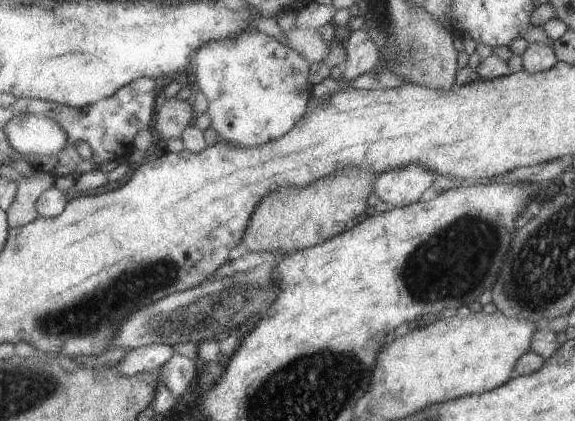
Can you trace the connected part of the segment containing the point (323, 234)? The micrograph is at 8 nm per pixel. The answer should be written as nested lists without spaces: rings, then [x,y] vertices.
[[[345,167],[305,187],[289,187],[283,189],[283,193],[271,193],[271,197],[255,209],[255,217],[251,217],[241,244],[247,252],[272,251],[284,256],[319,245],[365,217],[369,209],[368,198],[373,193],[371,189],[377,176],[369,169]]]

